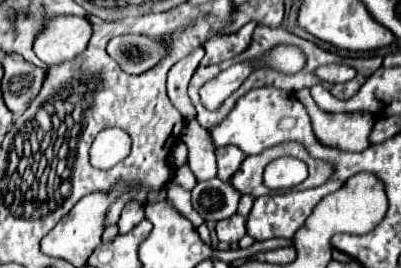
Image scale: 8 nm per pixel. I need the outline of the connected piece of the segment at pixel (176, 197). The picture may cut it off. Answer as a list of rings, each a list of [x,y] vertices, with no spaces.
[[[179,188],[179,190],[173,190],[171,194],[169,194],[169,200],[175,204],[175,208],[179,208],[179,212],[183,212],[183,216],[187,216],[191,222],[195,222],[197,226],[203,222],[203,218],[193,210],[193,206],[191,206],[191,194],[187,192],[187,190],[183,190],[183,188]]]

